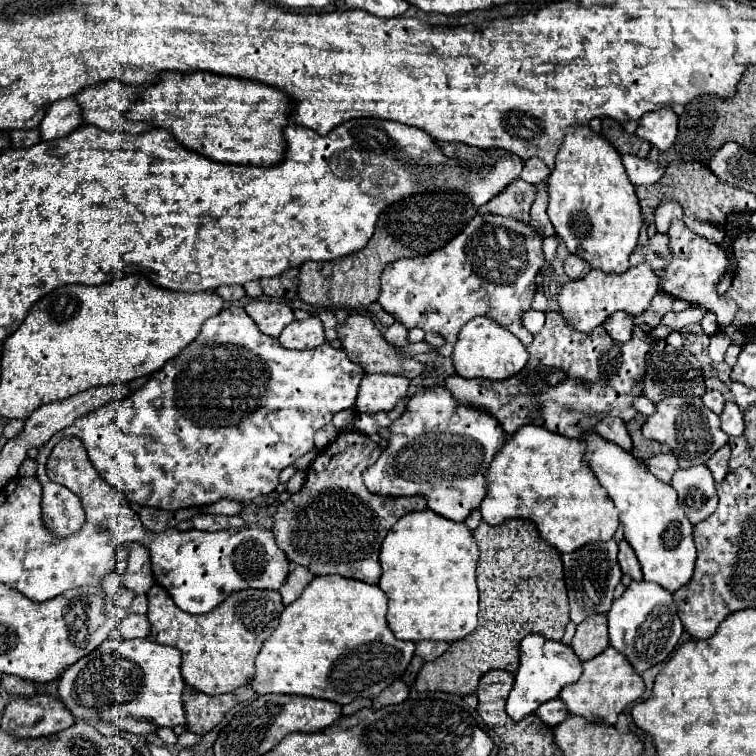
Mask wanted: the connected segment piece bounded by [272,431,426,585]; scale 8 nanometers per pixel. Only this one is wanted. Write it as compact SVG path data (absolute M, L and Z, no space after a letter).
M346 431L312 461L302 489L278 507L272 525L276 545L294 565L302 565L314 575L342 575L378 585L378 555L386 533L402 515L426 509L424 499L386 499L366 491L362 471L370 467L380 453L380 447L366 435Z

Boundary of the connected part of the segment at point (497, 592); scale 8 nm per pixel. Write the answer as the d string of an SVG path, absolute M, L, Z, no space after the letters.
M512 519L502 525L492 527L482 521L472 531L472 535L480 547L480 561L478 561L478 571L476 571L478 573L480 611L478 627L474 629L474 633L466 635L464 639L450 643L450 649L446 651L446 655L422 665L422 669L416 677L416 683L414 683L416 691L446 691L446 693L458 693L458 695L474 693L480 677L492 669L506 669L510 673L516 673L520 641L526 635L540 633L540 635L548 635L548 639L552 639L552 641L560 641L564 635L564 629L570 621L568 595L566 595L564 577L562 577L560 553L540 539L540 533L534 527L534 523L524 521L524 519Z

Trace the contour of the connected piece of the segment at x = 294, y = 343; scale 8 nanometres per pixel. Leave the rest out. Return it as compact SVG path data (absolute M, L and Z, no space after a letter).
M314 315L304 321L292 321L286 329L282 329L278 339L286 349L314 349L326 343L322 321Z

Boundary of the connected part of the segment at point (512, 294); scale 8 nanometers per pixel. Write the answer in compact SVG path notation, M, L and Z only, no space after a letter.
M474 215L470 223L464 227L462 233L458 233L450 243L440 247L438 251L430 255L420 257L402 257L382 271L382 291L378 297L378 303L386 313L394 317L394 321L402 323L404 327L420 327L424 333L438 333L444 337L444 345L436 349L438 355L450 357L452 347L458 339L458 331L464 323L474 319L476 315L494 319L498 325L508 329L512 335L516 335L524 345L532 343L530 331L522 327L522 315L526 309L530 309L532 297L536 293L536 275L546 263L544 251L542 251L542 237L528 225L512 217L500 217L500 215Z

